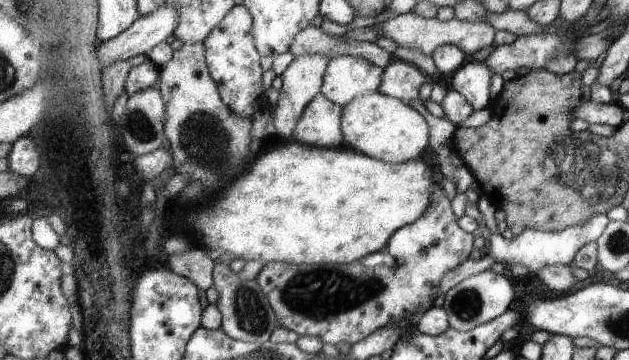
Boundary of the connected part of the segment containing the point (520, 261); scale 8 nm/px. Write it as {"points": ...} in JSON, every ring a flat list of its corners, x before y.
{"points":[[599,214,589,217,581,225,571,225,571,227,562,229,560,232,540,232,533,231,533,229,525,229,519,235,511,237,509,241,503,238,501,233,493,233,489,239,489,243,491,244,489,245,489,253,483,255,483,257,479,257,479,260,473,261,473,259,469,258,469,261,465,261,464,264,447,273,444,279,441,280,441,283,437,285,437,293,435,295,440,298,442,293,446,294,448,289,455,287,463,279,475,275,479,271,491,270,491,267,495,263,501,263,504,266,515,265,517,263,517,265,523,265,523,267,532,270,533,273,539,273,545,265,569,265,573,262,573,257,579,253,581,247,591,243,591,241,595,241,605,231,609,220,609,217,606,215]]}

